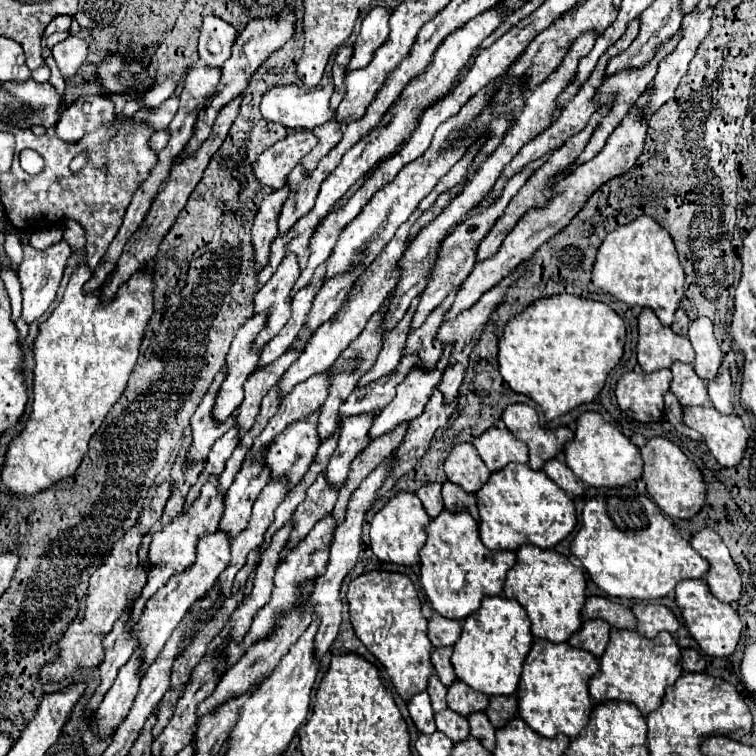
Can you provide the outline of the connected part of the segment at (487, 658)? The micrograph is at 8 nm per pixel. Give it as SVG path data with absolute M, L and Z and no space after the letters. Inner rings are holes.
M486 596L482 606L464 620L464 630L454 644L452 666L458 680L486 696L516 694L524 658L534 642L526 610L504 596Z

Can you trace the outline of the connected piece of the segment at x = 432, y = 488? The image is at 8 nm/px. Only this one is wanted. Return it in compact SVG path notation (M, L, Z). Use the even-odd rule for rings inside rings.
M432 482L432 484L426 484L426 486L422 486L416 494L418 494L418 498L422 500L422 504L424 504L424 510L428 512L428 516L430 518L436 518L442 510L444 510L444 504L442 504L442 496L440 496L440 484L436 484L436 482Z

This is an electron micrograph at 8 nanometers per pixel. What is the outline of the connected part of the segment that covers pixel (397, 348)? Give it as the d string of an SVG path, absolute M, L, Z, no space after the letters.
M414 298L414 304L410 304L406 316L404 316L404 318L396 324L396 328L390 330L388 336L384 338L382 352L378 354L376 364L360 378L360 386L362 386L362 384L370 384L372 380L378 380L378 378L386 376L388 372L392 372L392 370L398 366L398 362L400 362L400 358L402 358L402 348L406 346L406 336L408 336L408 332L410 332L410 324L412 324L412 316L414 316L416 308L418 308L418 300Z

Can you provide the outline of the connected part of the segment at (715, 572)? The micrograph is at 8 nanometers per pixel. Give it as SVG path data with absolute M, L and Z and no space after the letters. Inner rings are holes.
M704 528L690 540L690 544L700 556L704 556L710 562L706 582L712 594L728 604L740 600L742 596L740 572L720 536L714 530Z

